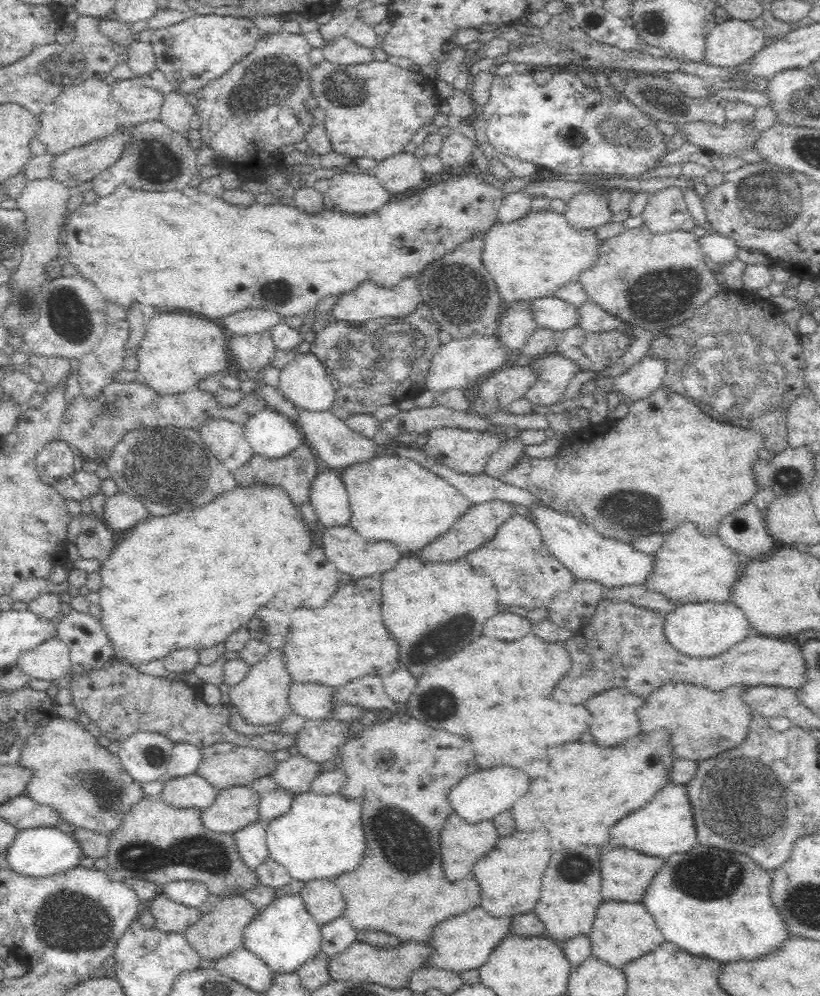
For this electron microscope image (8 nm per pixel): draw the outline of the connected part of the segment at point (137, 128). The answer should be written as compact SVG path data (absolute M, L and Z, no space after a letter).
M150 120L140 124L122 127L121 132L127 136L121 153L110 168L100 172L90 181L97 195L114 192L116 184L128 184L131 188L144 191L172 191L184 189L192 178L198 174L196 150L190 146L187 136L176 132L160 120Z

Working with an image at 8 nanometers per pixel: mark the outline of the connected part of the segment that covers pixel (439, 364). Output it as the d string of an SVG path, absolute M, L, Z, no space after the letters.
M473 332L460 338L453 338L450 342L441 344L433 354L425 388L434 393L448 389L463 389L468 384L478 382L488 373L500 371L509 362L511 355L508 345L498 339L495 333L484 335Z

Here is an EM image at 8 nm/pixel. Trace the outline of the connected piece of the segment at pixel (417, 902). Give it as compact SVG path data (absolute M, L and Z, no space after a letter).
M402 714L402 716L392 716L388 719L385 724L375 724L370 727L365 727L360 720L347 721L344 722L348 727L350 727L350 737L348 742L344 746L338 748L338 754L333 757L333 761L336 767L342 768L342 770L348 773L348 782L344 786L340 793L342 796L346 796L350 799L358 798L362 800L362 818L364 818L364 830L366 830L366 840L368 840L368 856L364 858L362 870L364 874L360 872L360 868L348 873L341 874L334 878L336 885L342 889L344 897L346 897L346 910L344 910L344 917L348 917L352 921L352 925L359 930L383 930L384 932L389 932L400 939L400 943L406 941L422 941L424 943L429 943L432 940L432 932L436 930L438 924L442 924L446 918L454 916L455 914L466 912L472 907L478 906L480 904L480 898L482 896L482 887L478 883L478 879L474 877L473 874L468 875L466 878L457 880L456 882L446 879L446 873L444 873L444 867L442 864L442 853L440 850L440 834L446 819L450 814L454 813L454 805L450 803L448 799L448 793L455 788L457 784L466 776L468 773L474 772L478 766L474 762L474 752L468 744L468 738L466 736L454 736L450 732L444 732L444 730L438 730L438 728L432 728L428 724L422 724L420 720L410 716L410 714Z

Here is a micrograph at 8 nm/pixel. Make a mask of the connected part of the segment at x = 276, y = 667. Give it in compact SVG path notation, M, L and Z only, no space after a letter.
M283 648L272 649L260 662L251 666L250 671L238 684L227 687L231 706L236 706L239 714L247 724L272 725L279 723L292 714L292 707L288 702L288 694L294 683L292 673L286 667Z

